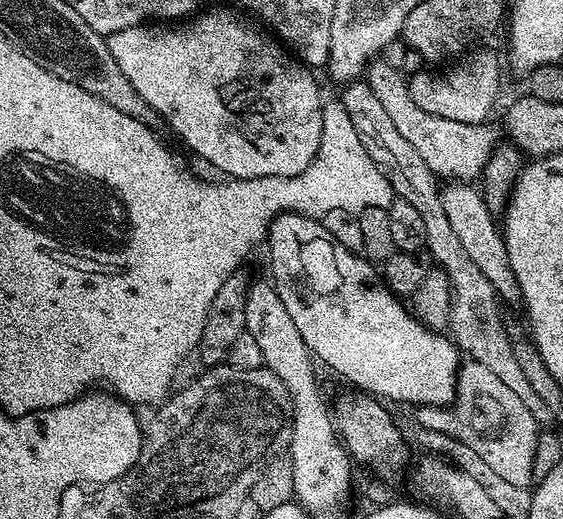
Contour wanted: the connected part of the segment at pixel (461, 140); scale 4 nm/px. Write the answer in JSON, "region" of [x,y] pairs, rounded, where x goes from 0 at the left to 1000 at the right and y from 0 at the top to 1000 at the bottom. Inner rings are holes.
{"region":[[[679,112],[666,114],[652,129],[647,152],[657,164],[661,181],[682,204],[684,216],[696,225],[703,252],[753,304],[753,320],[767,328],[773,339],[787,349],[835,351],[854,341],[867,304],[888,264],[869,247],[869,237],[833,239],[831,235],[803,235],[803,227],[782,227],[782,220],[760,220],[760,212],[746,212],[728,187],[728,164],[705,129],[684,123]]]}

